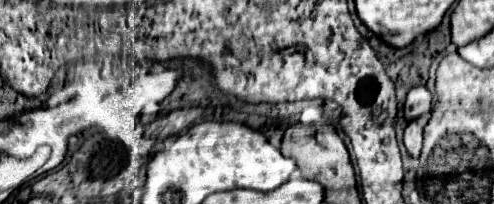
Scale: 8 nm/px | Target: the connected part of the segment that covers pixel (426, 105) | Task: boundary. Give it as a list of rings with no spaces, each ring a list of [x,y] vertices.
[[[416,86],[408,92],[406,102],[404,102],[404,116],[406,120],[414,120],[432,109],[432,94],[426,86]]]

